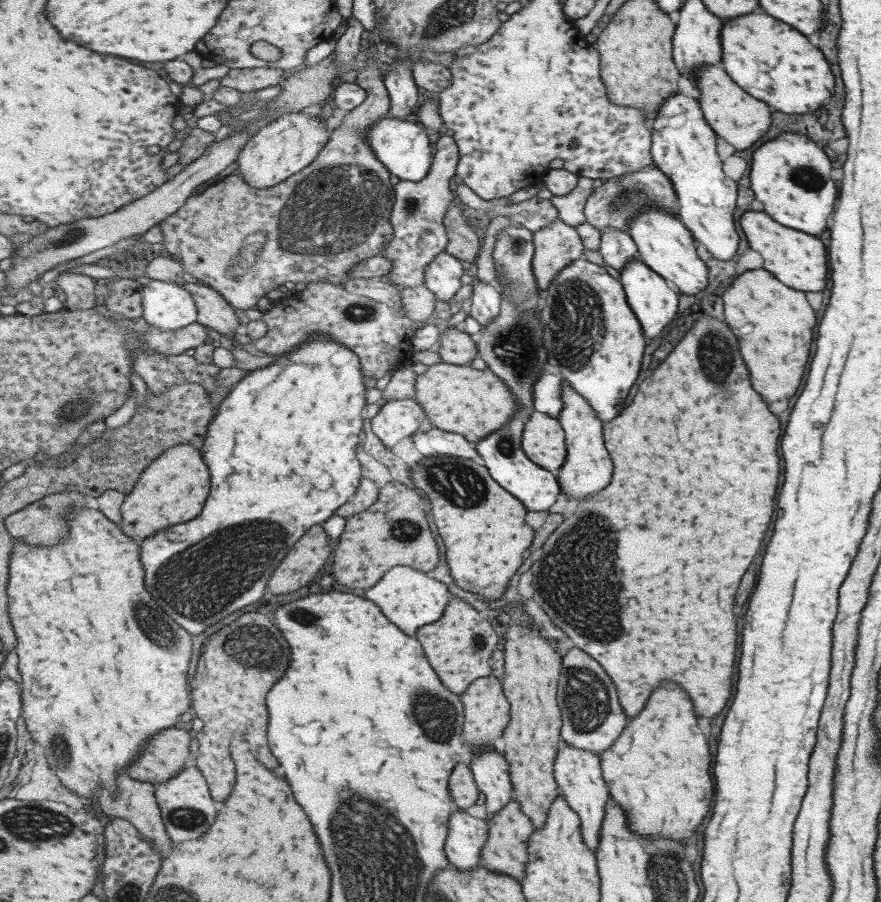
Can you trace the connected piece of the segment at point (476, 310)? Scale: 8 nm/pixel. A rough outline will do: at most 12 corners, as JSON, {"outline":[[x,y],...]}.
{"outline":[[473,283],[470,316],[489,326],[499,312],[498,289]]}

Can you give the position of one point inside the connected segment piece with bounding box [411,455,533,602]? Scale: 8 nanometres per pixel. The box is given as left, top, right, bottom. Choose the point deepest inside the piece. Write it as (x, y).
(482, 525)

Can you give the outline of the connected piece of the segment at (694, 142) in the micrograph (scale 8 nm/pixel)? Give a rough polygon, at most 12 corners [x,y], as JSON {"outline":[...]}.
{"outline":[[698,101],[651,118],[650,155],[677,215],[715,260],[739,244],[736,182]]}

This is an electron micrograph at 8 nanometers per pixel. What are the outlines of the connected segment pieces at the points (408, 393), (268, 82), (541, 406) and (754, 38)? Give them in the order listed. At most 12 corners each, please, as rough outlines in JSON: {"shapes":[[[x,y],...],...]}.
{"shapes":[[[395,369],[380,399],[367,404],[371,420],[388,400],[413,399],[418,374]],[[234,68],[220,81],[248,93],[279,86],[282,68]],[[544,370],[534,383],[534,410],[559,414],[560,376]],[[757,12],[722,21],[720,64],[785,115],[821,108],[823,53]]]}

